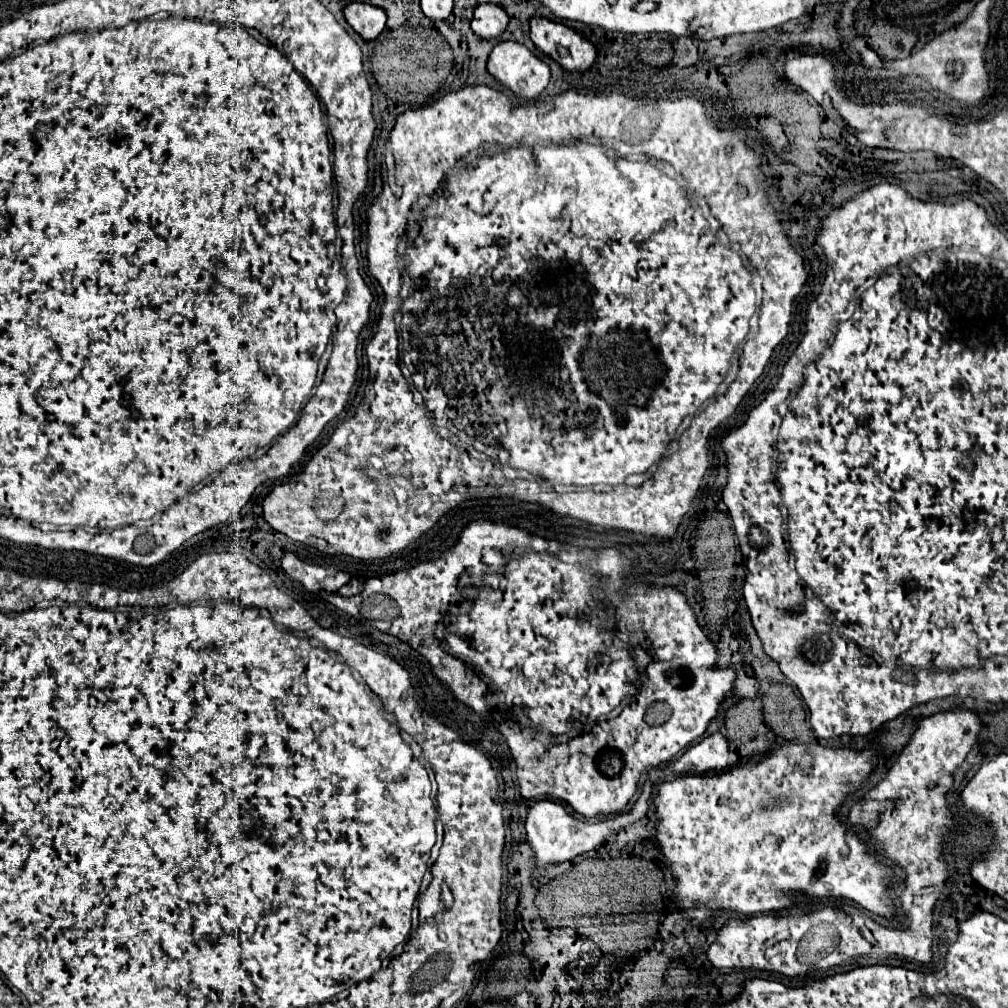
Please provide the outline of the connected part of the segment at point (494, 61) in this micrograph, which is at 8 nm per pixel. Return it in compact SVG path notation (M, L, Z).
M515 41L497 43L487 69L505 89L527 101L535 99L549 83L549 67Z

